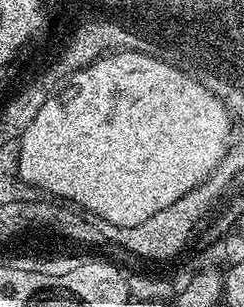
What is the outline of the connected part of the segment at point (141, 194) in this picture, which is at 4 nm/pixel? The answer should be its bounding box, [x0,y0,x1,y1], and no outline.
[18,54,226,226]

